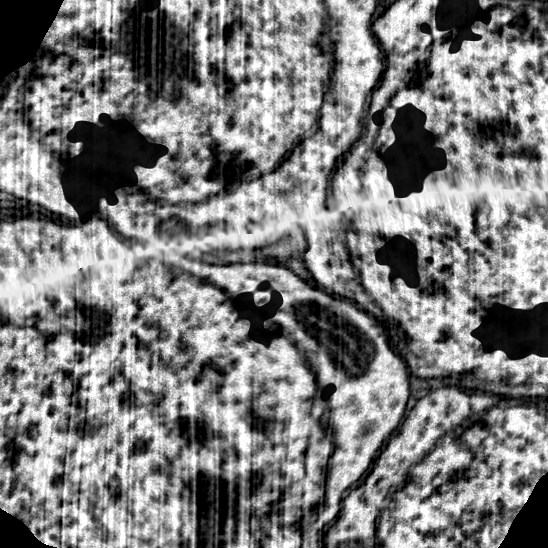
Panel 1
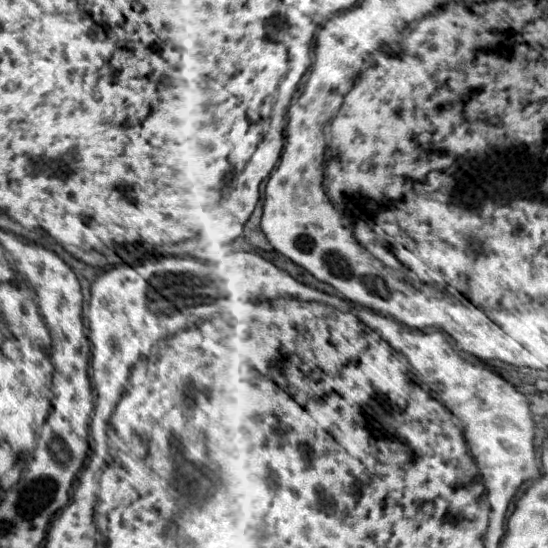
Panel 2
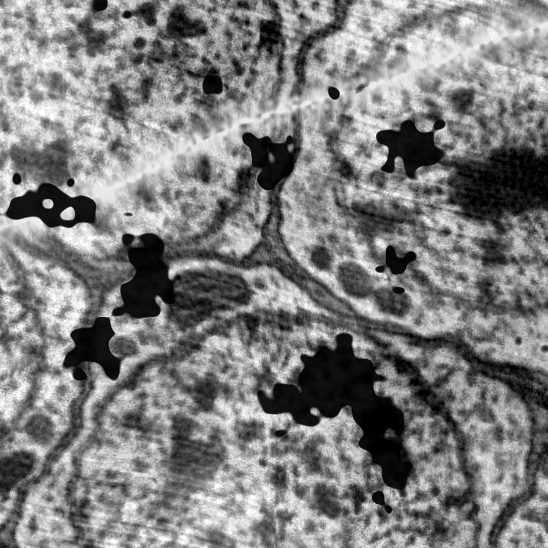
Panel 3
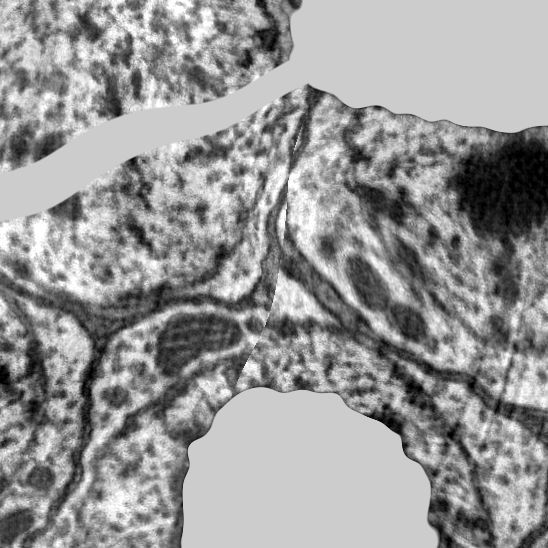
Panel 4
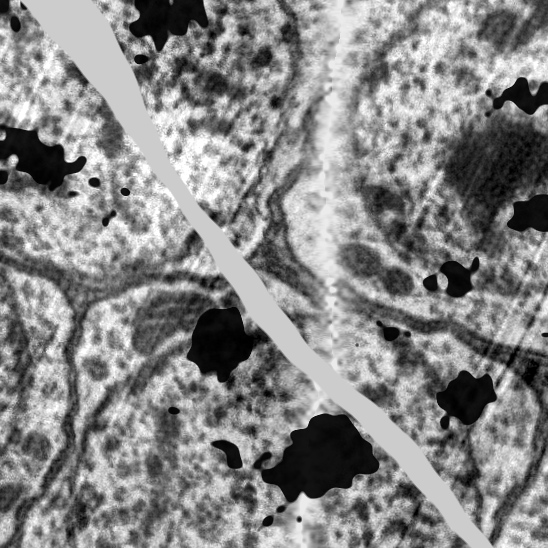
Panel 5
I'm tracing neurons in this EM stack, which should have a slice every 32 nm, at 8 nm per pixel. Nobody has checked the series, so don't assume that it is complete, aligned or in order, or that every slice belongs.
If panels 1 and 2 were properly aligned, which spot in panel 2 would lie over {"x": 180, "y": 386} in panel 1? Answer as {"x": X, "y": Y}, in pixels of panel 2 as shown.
{"x": 263, "y": 400}

